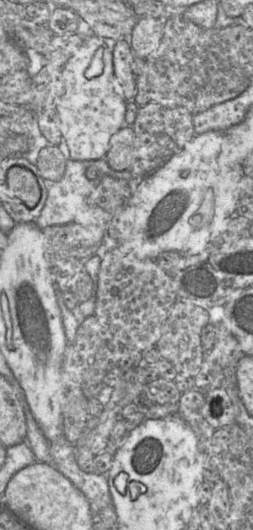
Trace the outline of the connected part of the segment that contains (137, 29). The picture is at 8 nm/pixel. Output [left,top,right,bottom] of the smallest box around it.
[130,16,163,59]

